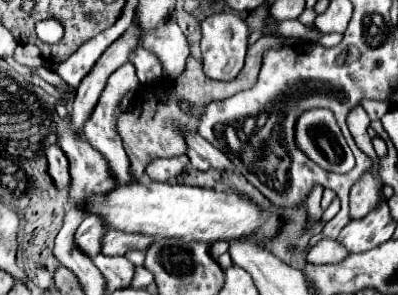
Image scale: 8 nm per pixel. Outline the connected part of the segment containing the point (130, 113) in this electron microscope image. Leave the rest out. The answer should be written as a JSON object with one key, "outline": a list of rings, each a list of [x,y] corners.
{"outline":[[[264,35],[262,39],[258,39],[246,55],[246,65],[242,69],[242,77],[238,77],[238,81],[230,81],[230,83],[222,83],[222,81],[210,81],[206,79],[204,71],[202,71],[202,61],[190,57],[186,71],[176,79],[176,81],[160,81],[154,85],[144,85],[136,99],[134,99],[134,107],[130,107],[128,111],[124,111],[118,117],[116,123],[116,131],[122,139],[124,151],[130,159],[130,173],[134,179],[140,179],[148,161],[154,161],[158,157],[178,157],[186,153],[186,145],[182,141],[182,135],[176,131],[176,127],[186,127],[186,129],[196,129],[196,119],[182,113],[178,109],[178,101],[190,101],[192,105],[206,105],[210,101],[220,101],[220,99],[228,99],[238,91],[250,89],[254,87],[256,79],[258,79],[258,71],[262,65],[262,53],[268,47],[282,47],[284,41],[272,35]]]}

